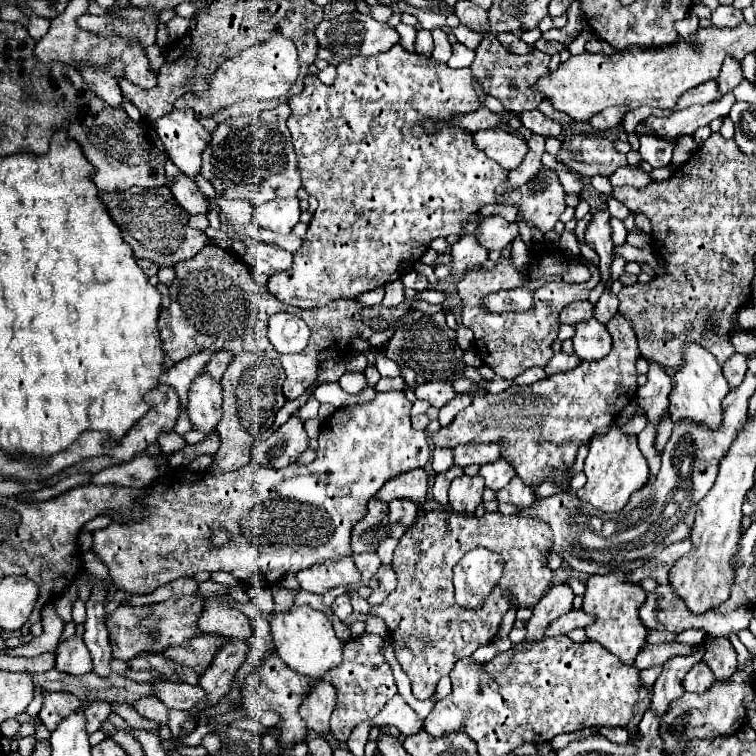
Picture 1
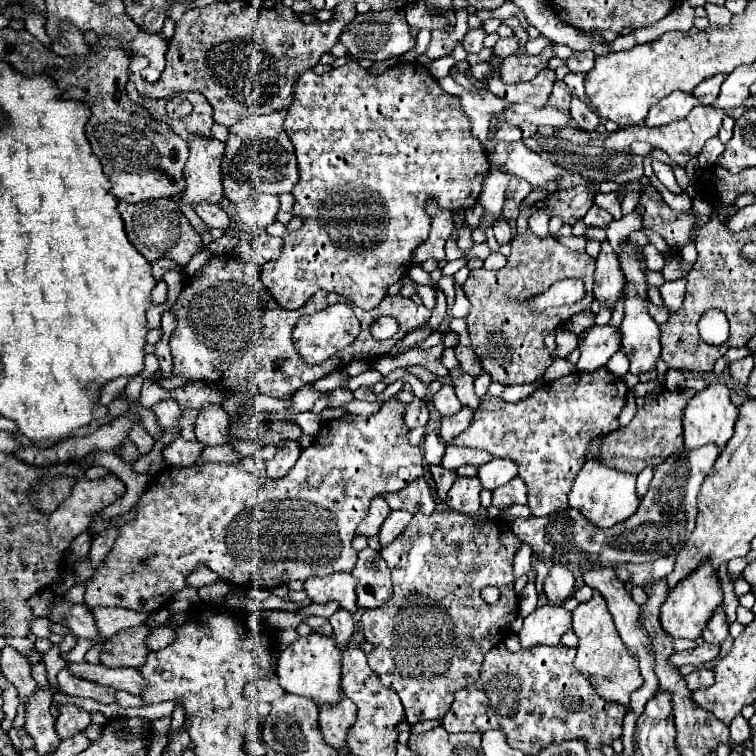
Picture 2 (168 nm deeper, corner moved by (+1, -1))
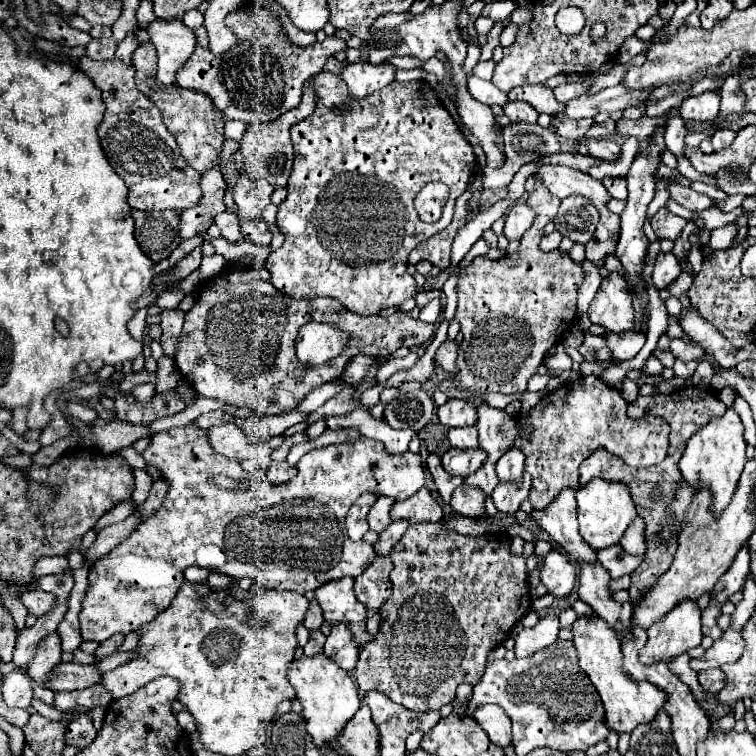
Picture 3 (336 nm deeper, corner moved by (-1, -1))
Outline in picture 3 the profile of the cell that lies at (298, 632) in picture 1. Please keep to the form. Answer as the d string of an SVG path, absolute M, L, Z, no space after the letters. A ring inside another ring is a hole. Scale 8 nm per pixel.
M317 653L313 657L303 655L301 659L293 659L287 667L287 679L293 685L297 699L303 705L303 717L307 721L307 733L315 739L315 743L333 743L339 731L345 727L345 723L355 715L359 709L359 693L349 677L347 671L343 671L331 657L325 653Z

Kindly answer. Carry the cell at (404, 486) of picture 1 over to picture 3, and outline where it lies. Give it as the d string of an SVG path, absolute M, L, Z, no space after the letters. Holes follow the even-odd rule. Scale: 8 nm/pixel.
M423 487L415 495L405 501L397 501L391 507L393 519L415 519L415 521L431 521L441 519L443 511L441 505L433 499L433 495Z

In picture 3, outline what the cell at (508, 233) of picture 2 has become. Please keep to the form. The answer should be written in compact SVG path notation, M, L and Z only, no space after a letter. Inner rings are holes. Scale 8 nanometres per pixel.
M517 203L511 207L511 211L507 213L505 217L505 227L503 227L503 235L509 239L509 241L515 241L515 239L521 239L523 233L531 227L535 219L535 213L525 205L525 203Z

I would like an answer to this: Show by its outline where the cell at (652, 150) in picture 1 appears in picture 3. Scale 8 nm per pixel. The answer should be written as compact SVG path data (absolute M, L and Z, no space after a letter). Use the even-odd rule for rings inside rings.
M669 183L667 191L669 191L671 199L675 199L679 205L683 205L689 211L703 211L703 209L711 207L711 199L707 195L693 191L691 187L679 187L675 183Z

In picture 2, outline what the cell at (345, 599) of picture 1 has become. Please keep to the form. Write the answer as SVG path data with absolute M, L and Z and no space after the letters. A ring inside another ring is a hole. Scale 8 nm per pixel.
M335 611L331 617L329 617L329 623L333 627L333 639L337 641L337 649L345 649L353 637L353 629L355 629L355 623L353 623L353 615L349 611Z

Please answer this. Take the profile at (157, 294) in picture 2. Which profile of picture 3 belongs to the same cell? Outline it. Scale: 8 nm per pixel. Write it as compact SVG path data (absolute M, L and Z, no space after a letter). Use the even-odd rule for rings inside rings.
M163 309L159 313L161 317L161 329L163 329L163 335L161 335L161 343L163 343L163 349L169 357L173 357L173 351L175 351L175 343L181 335L181 327L183 327L183 311L181 309Z

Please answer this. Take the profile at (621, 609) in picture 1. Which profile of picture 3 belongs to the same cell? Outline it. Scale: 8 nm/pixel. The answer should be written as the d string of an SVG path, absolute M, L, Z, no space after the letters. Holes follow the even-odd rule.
M593 613L591 617L579 615L579 619L573 623L573 633L575 633L573 643L579 655L579 667L587 673L587 677L591 679L591 683L595 685L603 701L605 715L607 715L607 727L611 727L617 733L631 733L639 723L649 723L655 711L659 711L665 705L667 695L651 683L635 681L623 669L621 641L615 635L615 631L609 629L607 623L597 613Z

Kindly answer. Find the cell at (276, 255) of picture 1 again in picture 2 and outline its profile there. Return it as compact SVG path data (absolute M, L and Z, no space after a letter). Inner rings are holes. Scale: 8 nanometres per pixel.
M259 233L253 237L253 249L257 253L261 253L261 257L265 261L271 261L275 257L281 255L281 237L273 237L273 235L267 235L267 233Z

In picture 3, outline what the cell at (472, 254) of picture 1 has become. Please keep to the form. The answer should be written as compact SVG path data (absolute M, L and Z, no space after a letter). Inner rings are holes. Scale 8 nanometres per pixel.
M509 101L507 105L503 105L503 111L511 123L519 123L519 121L537 123L537 117L539 117L539 113L531 105L521 103L521 101Z

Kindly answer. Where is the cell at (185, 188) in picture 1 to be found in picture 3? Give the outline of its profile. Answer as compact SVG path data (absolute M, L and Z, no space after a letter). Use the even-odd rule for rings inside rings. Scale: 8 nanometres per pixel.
M223 211L219 215L215 215L215 225L221 229L221 235L235 243L241 239L241 231L239 231L239 217L233 211Z

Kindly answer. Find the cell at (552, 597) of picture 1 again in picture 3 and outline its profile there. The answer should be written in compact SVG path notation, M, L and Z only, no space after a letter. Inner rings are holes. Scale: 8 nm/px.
M553 549L545 557L545 567L541 571L541 581L551 595L567 597L571 593L573 585L575 585L575 575L577 575L575 565L561 551Z

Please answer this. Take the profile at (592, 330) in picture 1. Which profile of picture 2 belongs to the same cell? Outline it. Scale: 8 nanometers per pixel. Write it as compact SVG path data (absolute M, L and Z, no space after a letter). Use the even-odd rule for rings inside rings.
M595 325L587 333L583 333L583 341L579 349L581 349L581 359L577 363L577 369L597 371L611 359L613 353L621 349L621 335L617 327Z

